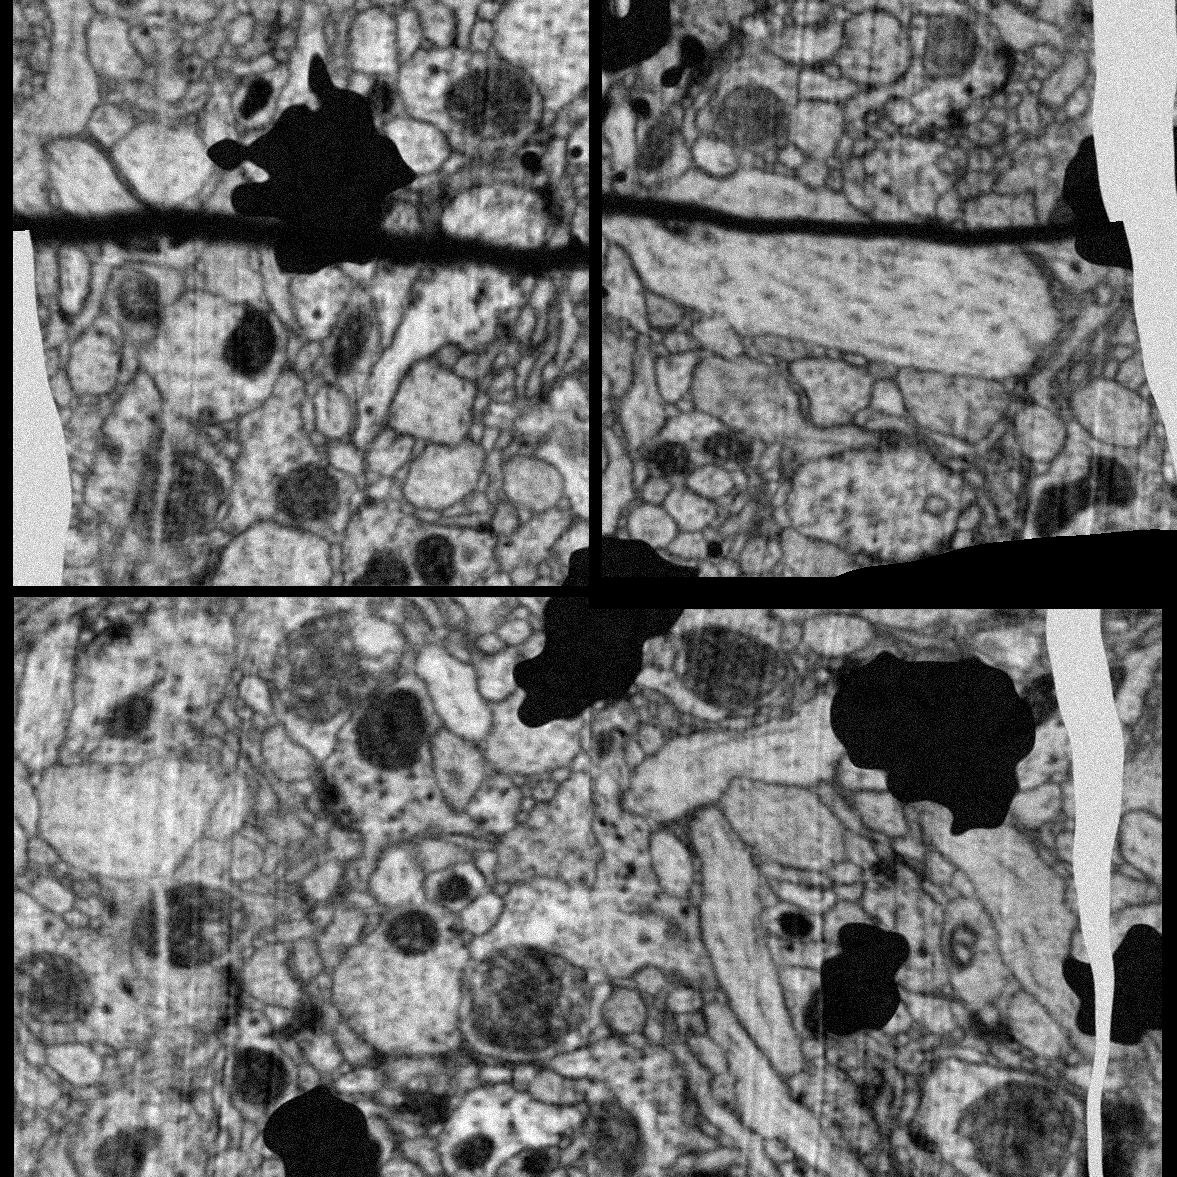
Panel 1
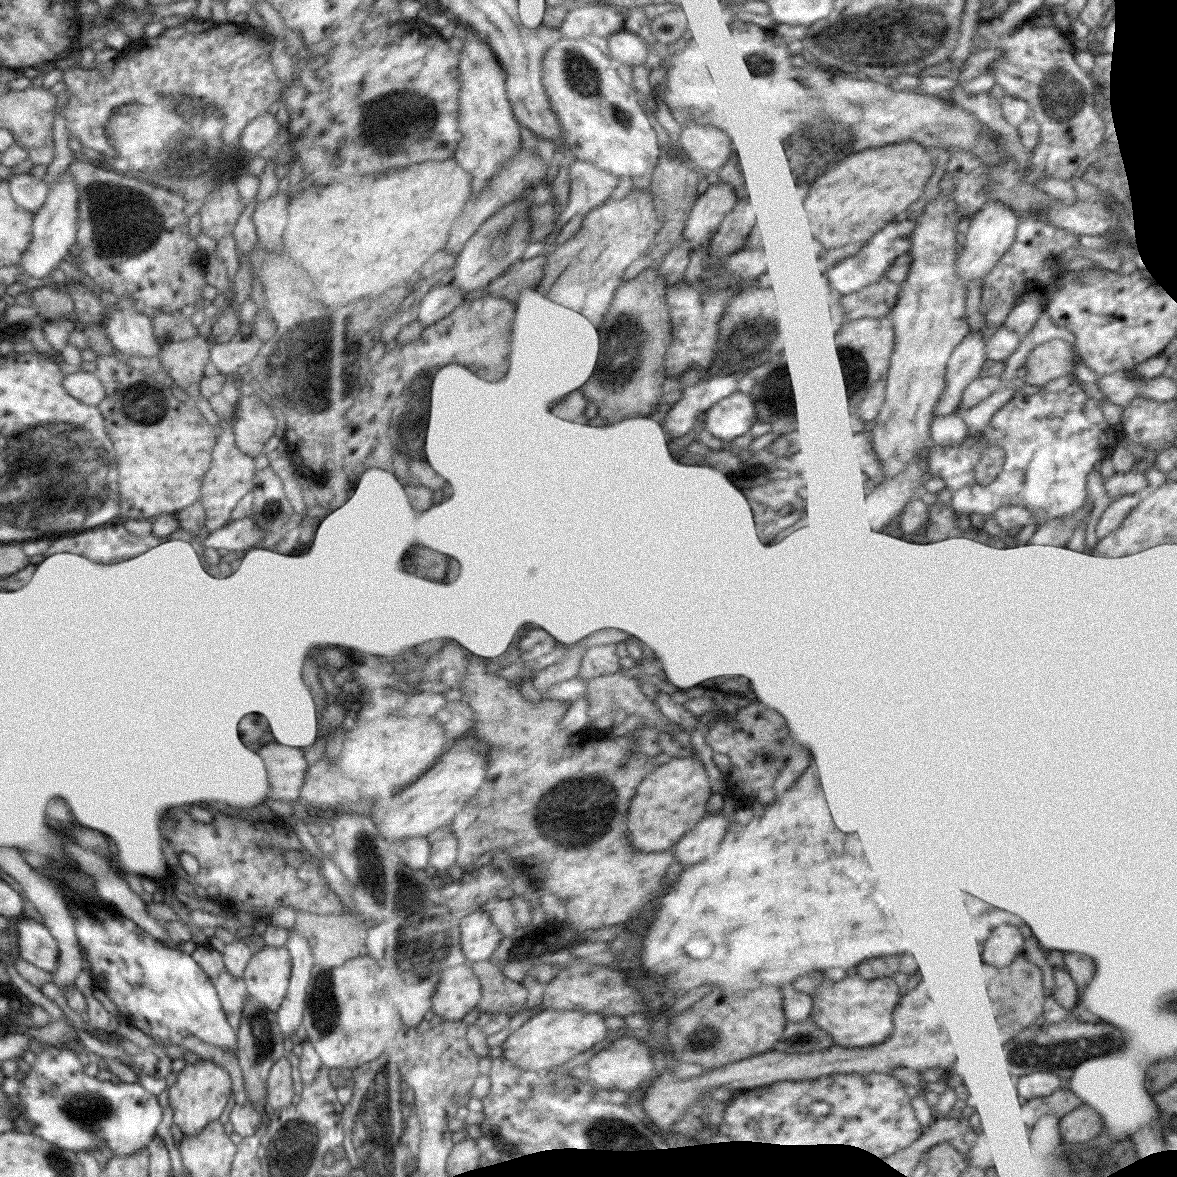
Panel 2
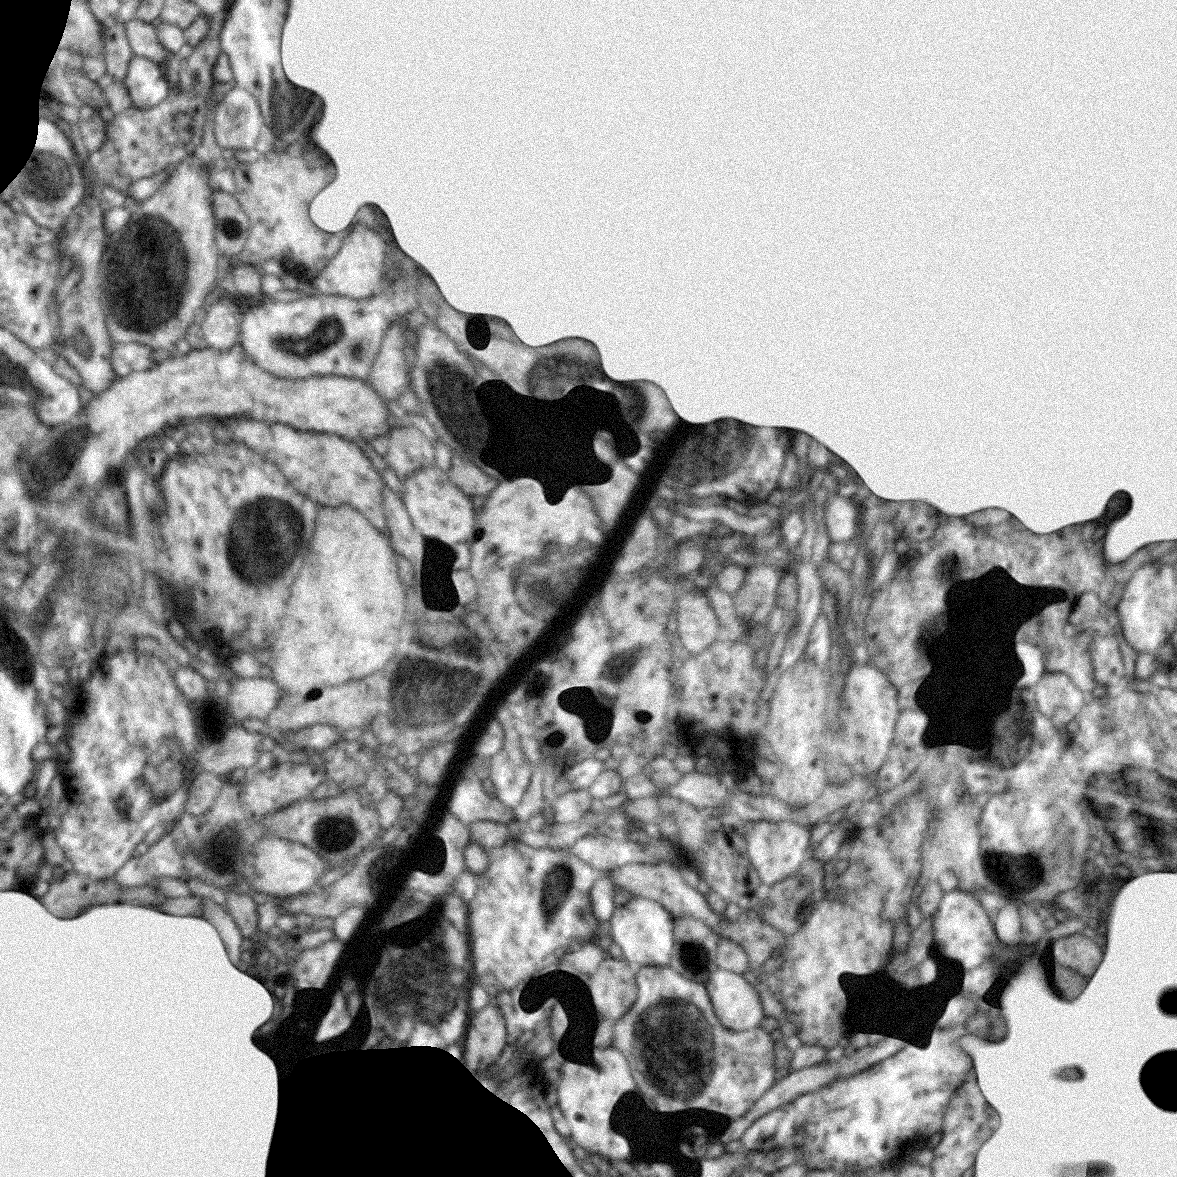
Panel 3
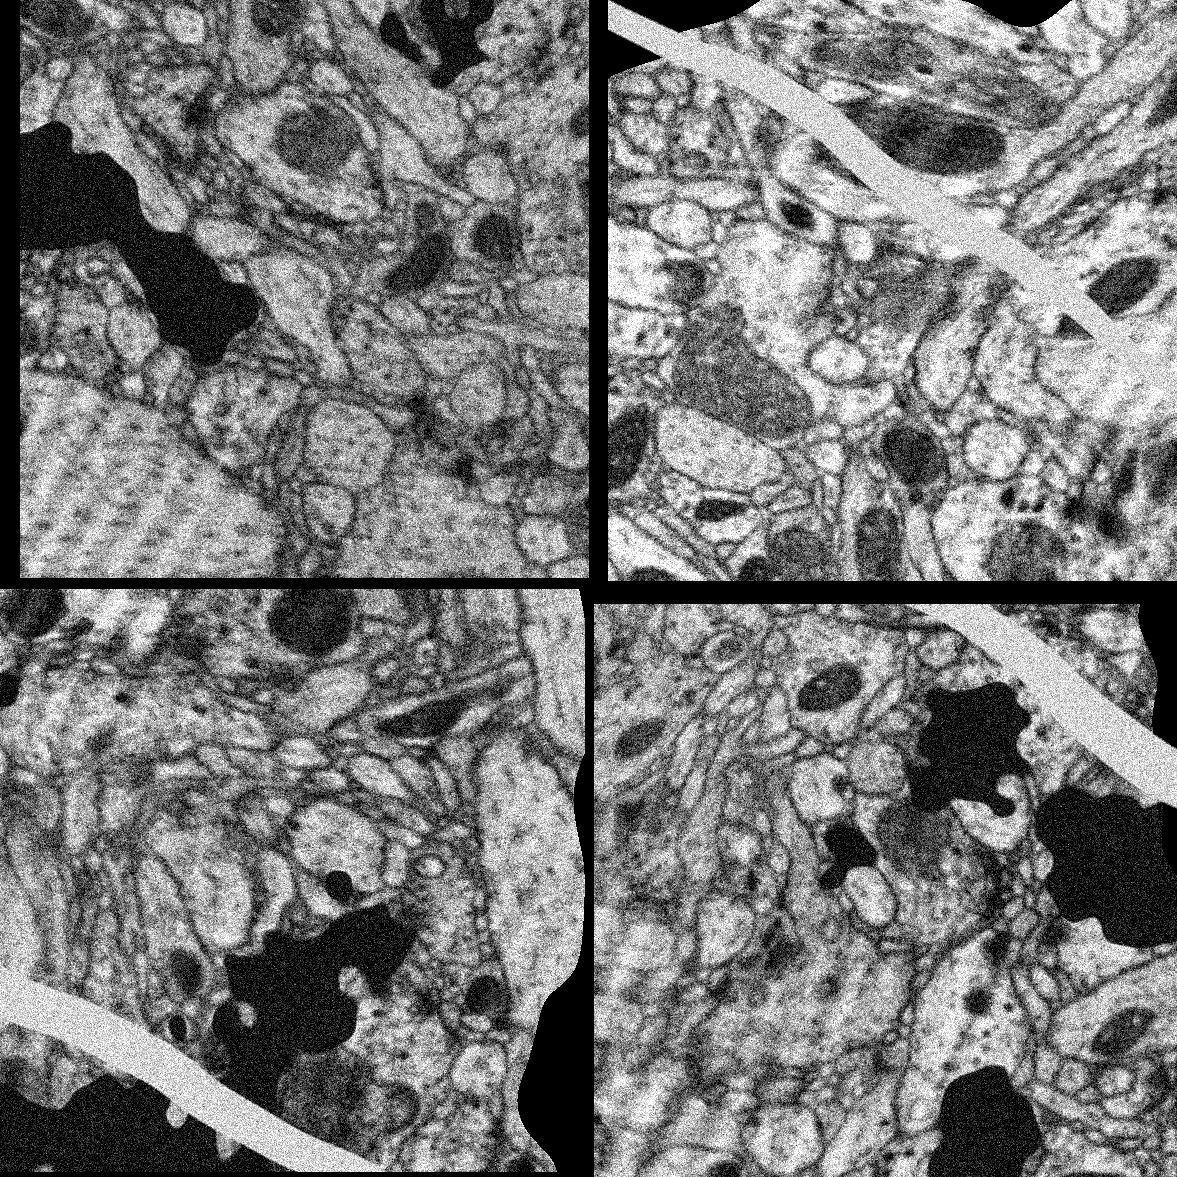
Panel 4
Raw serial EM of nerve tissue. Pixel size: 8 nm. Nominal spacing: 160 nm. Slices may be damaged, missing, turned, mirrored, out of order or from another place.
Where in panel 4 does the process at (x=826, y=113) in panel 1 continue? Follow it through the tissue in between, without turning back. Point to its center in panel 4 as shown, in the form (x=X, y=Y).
(x=130, y=334)

